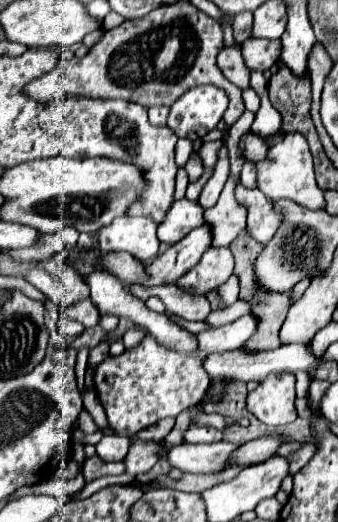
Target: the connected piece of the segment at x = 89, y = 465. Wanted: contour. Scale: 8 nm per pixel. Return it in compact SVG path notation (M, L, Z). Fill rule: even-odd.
M98 455L88 457L84 461L84 479L90 483L102 475L122 475L124 473L124 463L106 463Z

